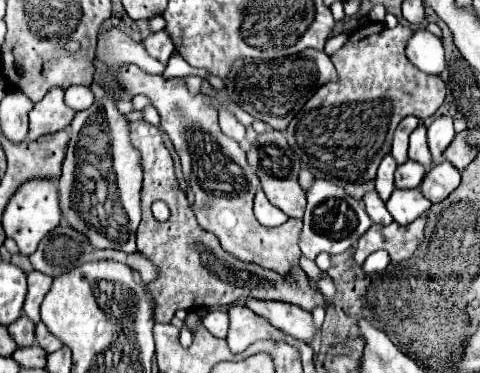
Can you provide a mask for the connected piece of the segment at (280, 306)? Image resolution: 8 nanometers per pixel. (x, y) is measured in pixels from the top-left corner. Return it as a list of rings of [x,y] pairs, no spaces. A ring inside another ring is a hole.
[[[246,298],[244,304],[264,316],[272,326],[284,330],[286,334],[292,334],[298,340],[310,342],[314,332],[318,330],[312,322],[312,314],[300,310],[298,306],[284,304],[284,302],[272,302],[272,300],[256,300],[256,298]]]

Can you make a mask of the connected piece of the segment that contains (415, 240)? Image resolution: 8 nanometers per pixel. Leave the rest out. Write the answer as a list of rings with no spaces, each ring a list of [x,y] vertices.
[[[426,216],[416,218],[408,226],[400,226],[394,221],[388,226],[372,224],[370,230],[358,242],[354,254],[356,264],[362,264],[366,256],[370,256],[376,250],[386,250],[394,264],[408,260],[418,248],[418,244],[424,240],[424,226],[426,226]]]

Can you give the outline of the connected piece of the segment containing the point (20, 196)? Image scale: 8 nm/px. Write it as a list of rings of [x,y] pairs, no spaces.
[[[38,178],[32,182],[26,182],[26,186],[22,186],[12,200],[8,202],[6,210],[4,210],[4,232],[8,238],[12,238],[18,248],[20,254],[30,256],[32,252],[36,252],[38,242],[58,226],[60,222],[60,206],[58,206],[58,188],[54,180],[46,180],[46,178]]]

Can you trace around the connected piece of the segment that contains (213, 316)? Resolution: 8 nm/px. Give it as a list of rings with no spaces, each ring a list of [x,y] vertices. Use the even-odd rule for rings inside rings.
[[[212,310],[202,318],[202,322],[210,334],[214,334],[216,338],[226,338],[226,332],[228,332],[228,314],[226,312]]]

